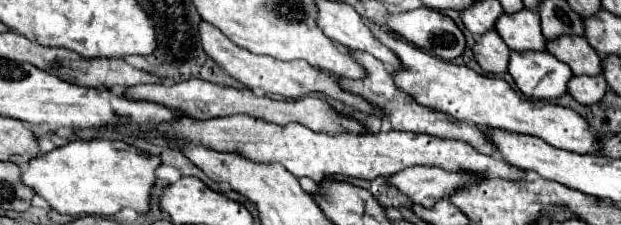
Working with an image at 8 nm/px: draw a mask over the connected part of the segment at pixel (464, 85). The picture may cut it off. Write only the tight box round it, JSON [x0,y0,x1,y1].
[368,25,602,155]

